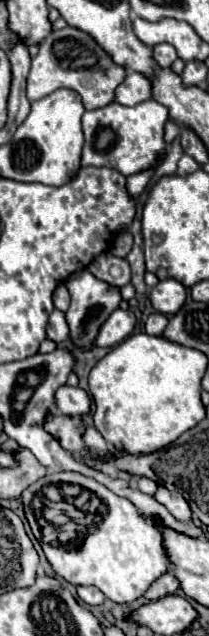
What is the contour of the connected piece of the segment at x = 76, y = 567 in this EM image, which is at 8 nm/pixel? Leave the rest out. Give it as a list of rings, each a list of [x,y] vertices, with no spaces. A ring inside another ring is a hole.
[[[57,472],[57,474],[47,474],[43,478],[43,486],[47,484],[59,484],[59,482],[67,482],[67,484],[75,484],[81,488],[91,490],[99,500],[103,500],[107,504],[107,514],[103,516],[103,520],[99,524],[93,524],[87,534],[77,540],[77,542],[69,542],[65,546],[51,546],[41,542],[41,532],[39,532],[39,524],[37,518],[31,510],[31,500],[37,494],[37,482],[27,486],[21,494],[23,506],[25,506],[25,516],[29,520],[29,526],[35,534],[35,538],[39,540],[53,572],[61,578],[65,578],[69,584],[73,586],[95,586],[99,588],[109,600],[113,602],[133,602],[135,598],[143,596],[149,588],[149,584],[153,580],[157,580],[161,574],[165,574],[165,570],[169,570],[169,562],[165,558],[163,552],[163,538],[161,532],[151,526],[149,522],[145,522],[145,518],[139,514],[139,510],[127,500],[121,498],[117,494],[113,494],[109,488],[105,488],[103,484],[99,484],[97,480],[83,476],[79,472]]]

